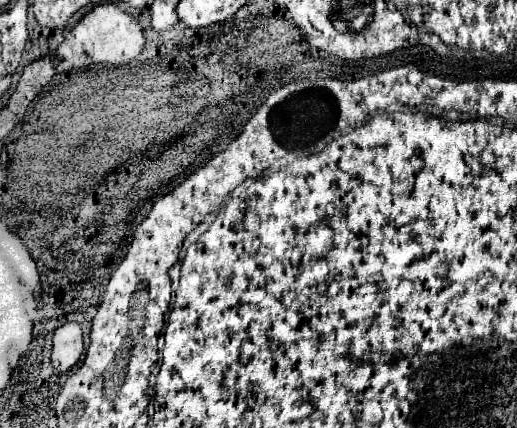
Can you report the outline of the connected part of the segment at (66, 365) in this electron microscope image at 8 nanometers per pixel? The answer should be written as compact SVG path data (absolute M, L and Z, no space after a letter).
M69 322L69 324L63 324L55 330L51 362L57 372L71 370L79 362L83 350L85 350L83 332L81 332L79 324Z

